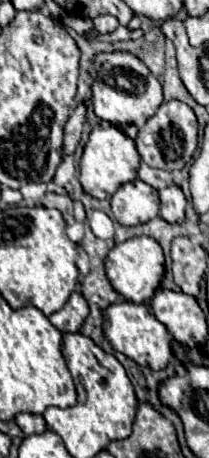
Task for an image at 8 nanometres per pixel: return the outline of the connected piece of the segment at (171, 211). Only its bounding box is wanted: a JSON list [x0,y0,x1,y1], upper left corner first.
[158,184,186,222]

